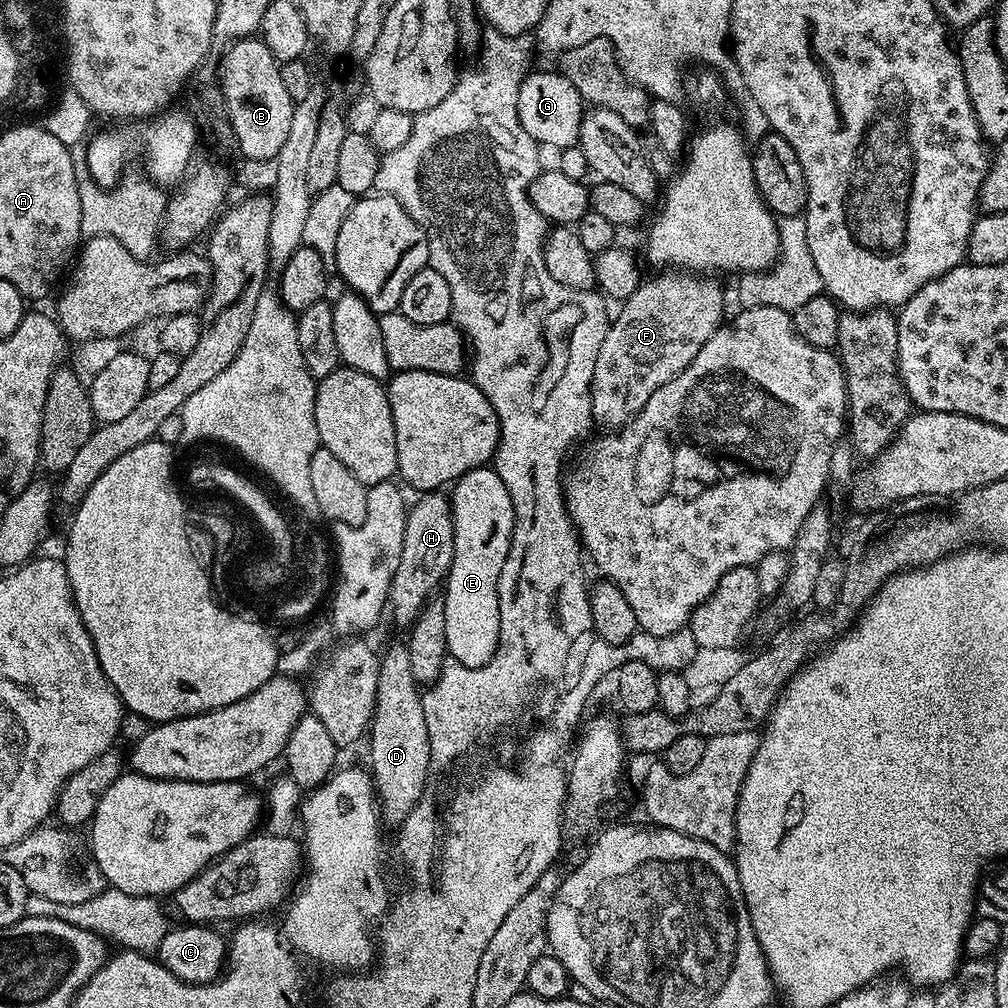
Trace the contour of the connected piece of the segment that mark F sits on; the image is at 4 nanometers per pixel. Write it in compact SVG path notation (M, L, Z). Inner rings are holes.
M662 274L643 281L613 317L599 347L591 379L593 423L618 430L640 412L658 387L690 364L698 350L723 323L724 294L712 280L698 274Z

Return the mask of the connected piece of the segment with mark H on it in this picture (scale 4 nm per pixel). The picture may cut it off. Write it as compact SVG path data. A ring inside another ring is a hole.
M433 490L423 493L416 505L407 509L404 518L404 541L402 542L402 558L398 562L398 570L392 579L388 591L390 616L396 619L401 630L407 630L418 618L421 608L433 599L432 592L445 583L451 562L454 558L454 538L456 524L452 516L451 499L443 491Z

